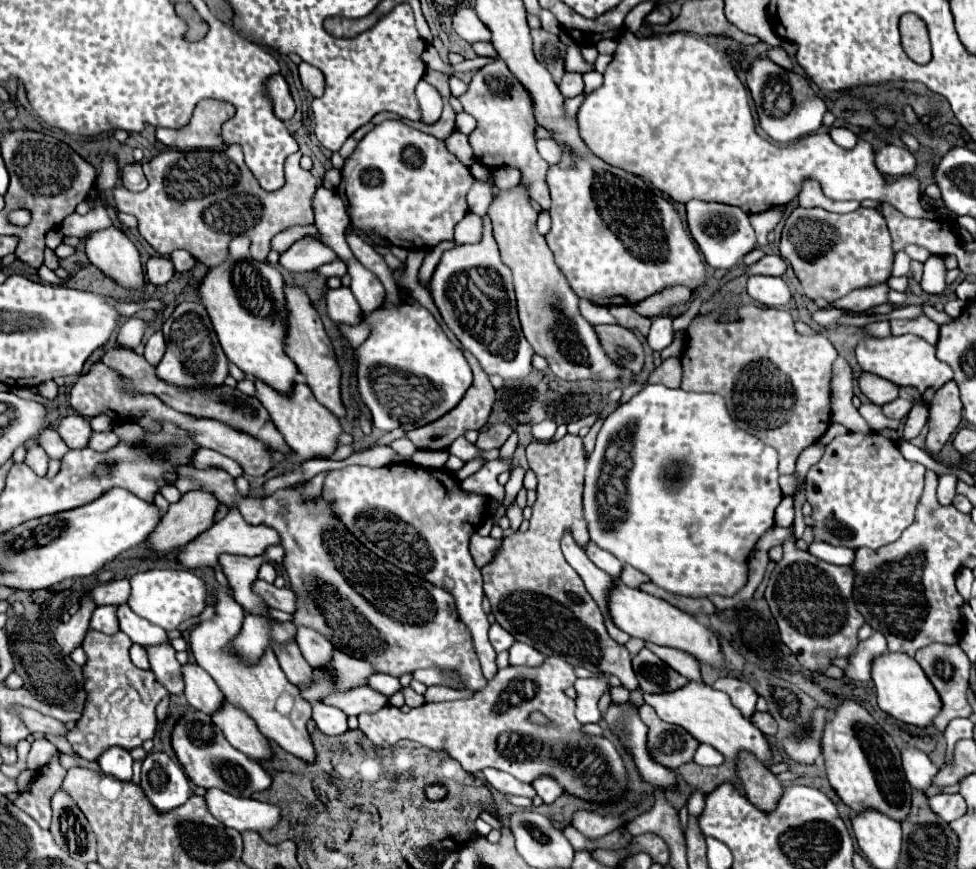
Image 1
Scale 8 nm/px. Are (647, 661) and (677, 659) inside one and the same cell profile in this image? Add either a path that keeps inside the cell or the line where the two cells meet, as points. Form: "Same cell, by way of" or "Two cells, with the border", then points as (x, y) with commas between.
Two cells, with the border (645, 647), (654, 652), (668, 666), (675, 668), (676, 672), (685, 676), (689, 681)

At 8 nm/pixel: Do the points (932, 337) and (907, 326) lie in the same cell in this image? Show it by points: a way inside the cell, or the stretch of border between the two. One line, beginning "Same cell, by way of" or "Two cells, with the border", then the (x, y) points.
Same cell, by way of (921, 326)

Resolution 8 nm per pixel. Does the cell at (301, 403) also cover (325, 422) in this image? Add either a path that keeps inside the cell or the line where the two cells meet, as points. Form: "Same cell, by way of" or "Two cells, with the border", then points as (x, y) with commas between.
Same cell, by way of (321, 422)

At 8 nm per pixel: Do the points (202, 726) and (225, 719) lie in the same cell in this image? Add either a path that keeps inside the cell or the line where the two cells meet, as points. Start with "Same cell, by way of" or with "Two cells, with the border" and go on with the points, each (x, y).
Two cells, with the border (210, 715), (212, 722), (222, 730), (226, 740), (234, 748), (237, 748), (240, 752), (243, 752), (243, 755), (249, 756), (256, 762), (260, 762)

